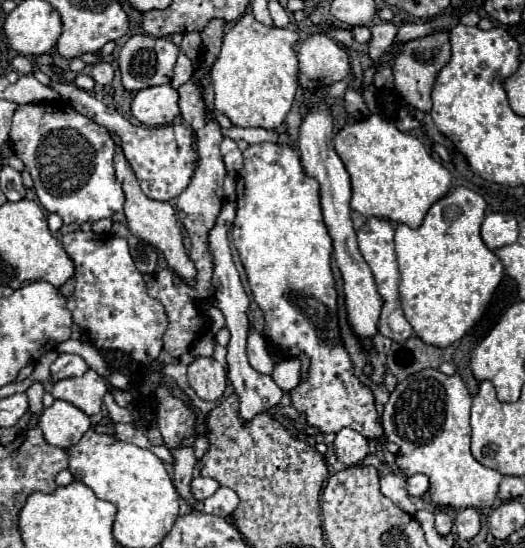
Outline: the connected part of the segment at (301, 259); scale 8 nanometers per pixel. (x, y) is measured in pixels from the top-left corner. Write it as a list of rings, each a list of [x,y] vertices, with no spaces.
[[[287,143],[249,145],[243,151],[243,159],[243,169],[237,175],[237,217],[231,229],[233,243],[247,271],[253,297],[265,313],[267,343],[279,349],[285,357],[307,353],[311,359],[307,381],[291,391],[291,403],[307,415],[309,425],[323,433],[339,433],[343,427],[351,427],[367,439],[379,439],[383,437],[383,429],[375,411],[373,393],[355,379],[349,355],[345,353],[339,337],[337,293],[331,275],[333,245],[321,213],[319,183],[305,173],[299,153]]]

